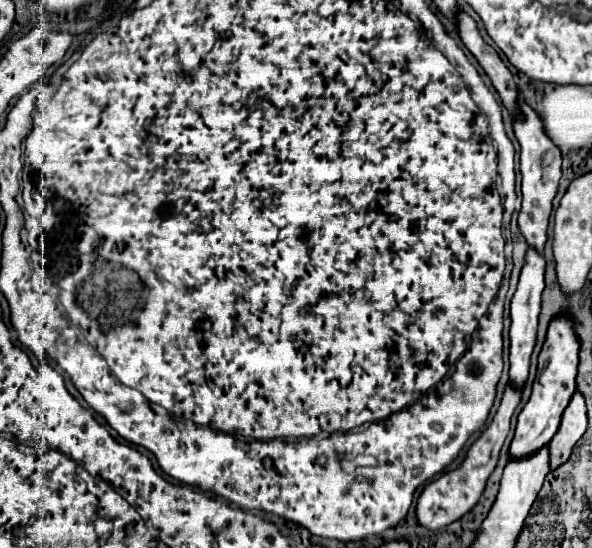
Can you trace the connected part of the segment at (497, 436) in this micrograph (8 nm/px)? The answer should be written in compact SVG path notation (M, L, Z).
M506 387L506 393L498 407L498 413L494 415L492 423L486 427L482 437L472 443L472 447L466 453L464 463L458 469L444 473L442 477L438 477L436 481L432 481L424 487L424 491L418 497L418 505L416 505L416 517L422 527L426 527L430 531L440 531L446 525L464 517L478 503L478 499L484 491L486 479L492 475L492 471L498 463L498 453L500 453L500 447L504 445L504 439L510 431L510 419L512 419L514 409L518 407L518 403L520 403L520 391Z

